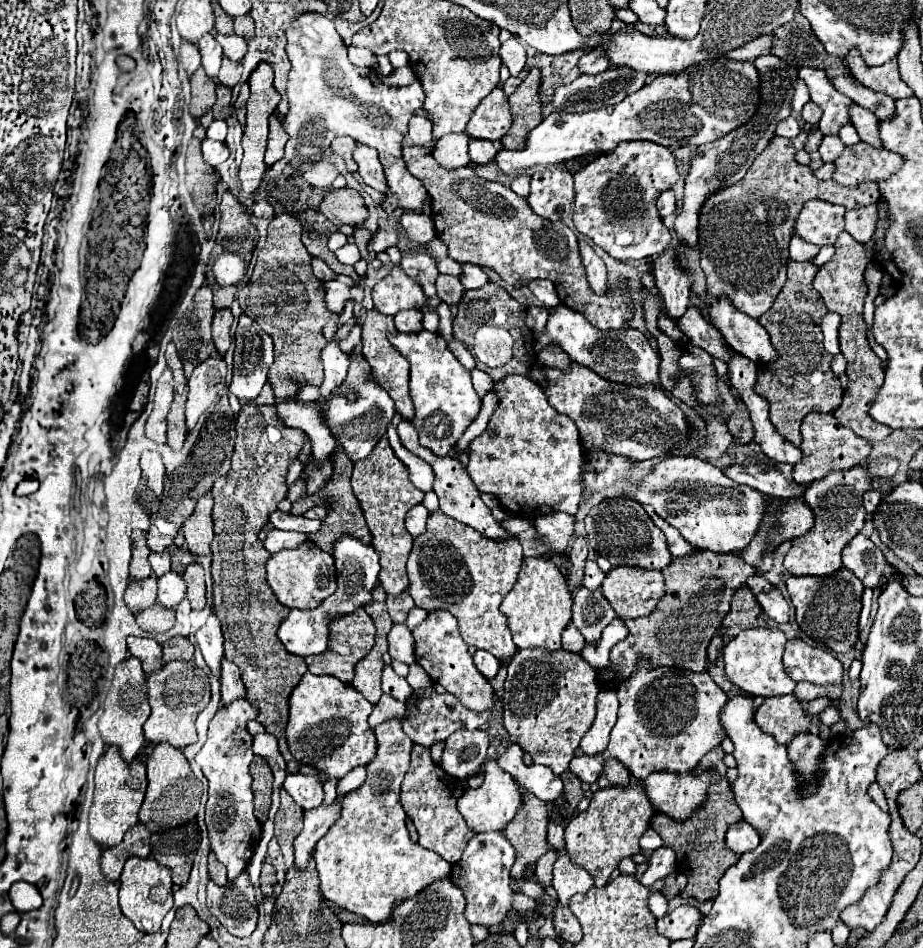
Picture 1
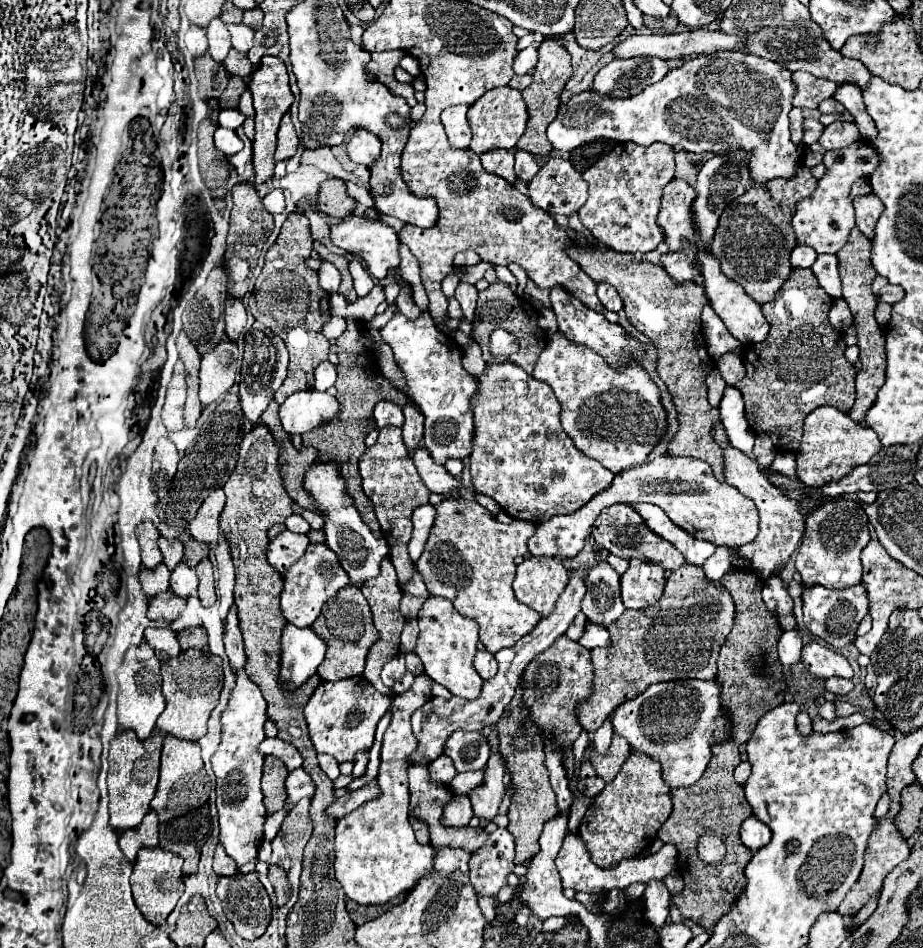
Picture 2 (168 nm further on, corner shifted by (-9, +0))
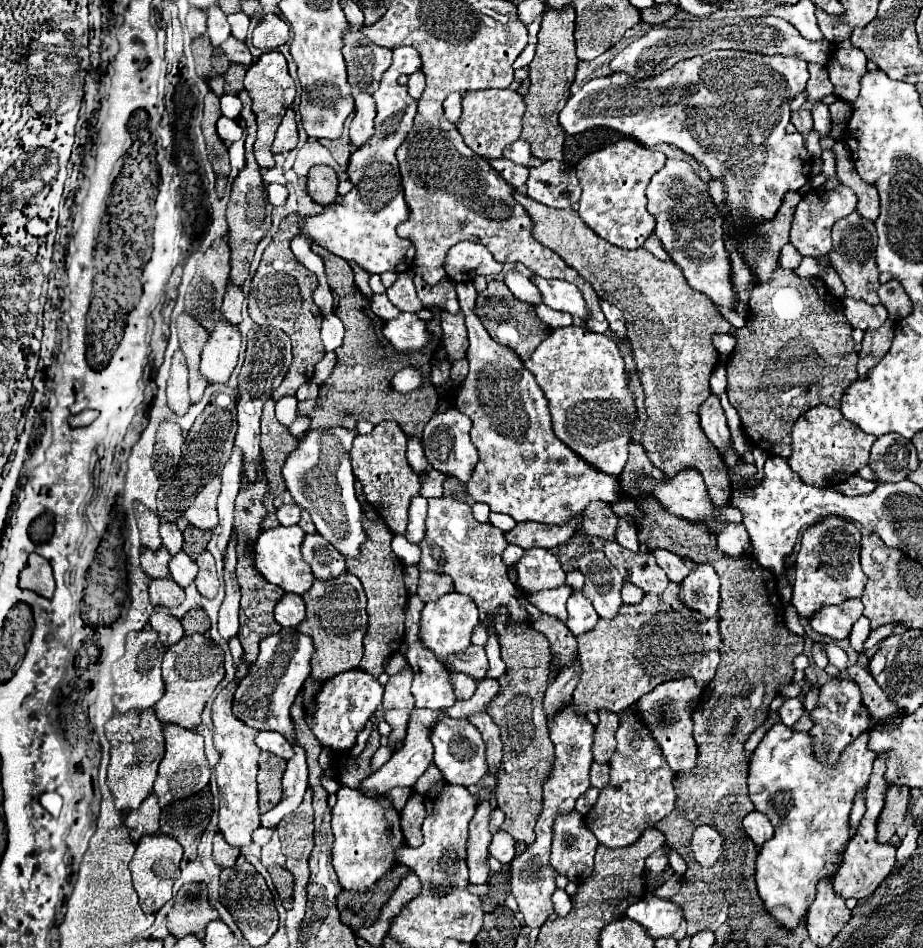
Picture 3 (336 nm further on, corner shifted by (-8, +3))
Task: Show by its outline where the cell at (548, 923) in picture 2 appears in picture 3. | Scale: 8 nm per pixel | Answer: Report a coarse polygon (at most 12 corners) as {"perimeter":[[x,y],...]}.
{"perimeter":[[554,890],[552,902],[558,916],[570,912],[570,896],[566,890]]}

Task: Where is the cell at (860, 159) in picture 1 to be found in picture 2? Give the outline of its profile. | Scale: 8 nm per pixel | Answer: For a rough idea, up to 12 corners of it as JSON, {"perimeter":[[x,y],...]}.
{"perimeter":[[865,141],[827,151],[827,173],[791,221],[797,241],[837,253],[855,227],[851,185],[879,167]]}

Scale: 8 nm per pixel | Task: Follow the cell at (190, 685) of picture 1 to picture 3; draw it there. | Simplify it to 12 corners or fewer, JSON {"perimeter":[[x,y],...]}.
{"perimeter":[[206,634],[168,646],[162,724],[196,728],[224,678],[224,650]]}

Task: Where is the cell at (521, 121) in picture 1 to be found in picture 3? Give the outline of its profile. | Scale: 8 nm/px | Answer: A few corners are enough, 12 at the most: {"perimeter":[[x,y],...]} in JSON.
{"perimeter":[[574,6],[546,10],[520,138],[562,160],[576,74]]}

